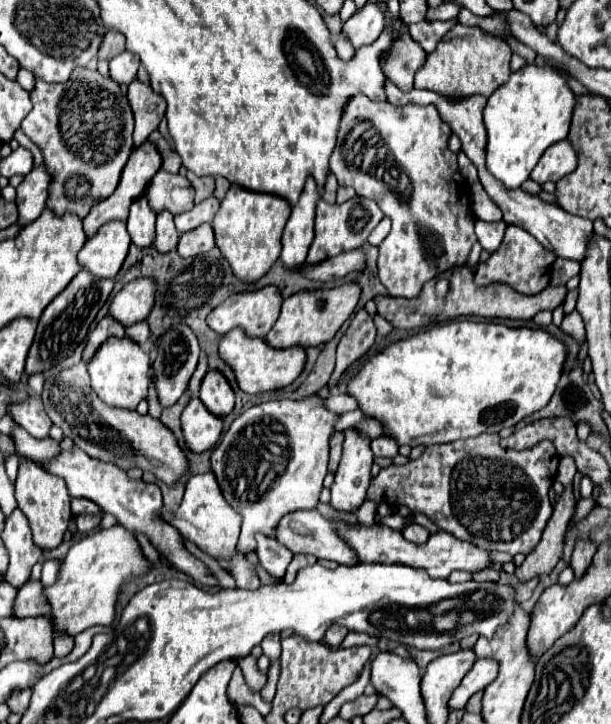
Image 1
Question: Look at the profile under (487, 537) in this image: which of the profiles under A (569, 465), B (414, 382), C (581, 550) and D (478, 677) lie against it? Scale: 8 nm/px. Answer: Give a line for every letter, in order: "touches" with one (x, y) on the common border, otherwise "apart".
A: touches (557, 467)
B: touches (462, 439)
C: apart
D: apart

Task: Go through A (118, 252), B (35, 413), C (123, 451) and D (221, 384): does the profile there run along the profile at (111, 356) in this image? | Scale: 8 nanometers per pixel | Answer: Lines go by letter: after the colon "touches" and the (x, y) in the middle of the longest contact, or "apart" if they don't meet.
A: apart
B: apart
C: touches (100, 398)
D: apart

